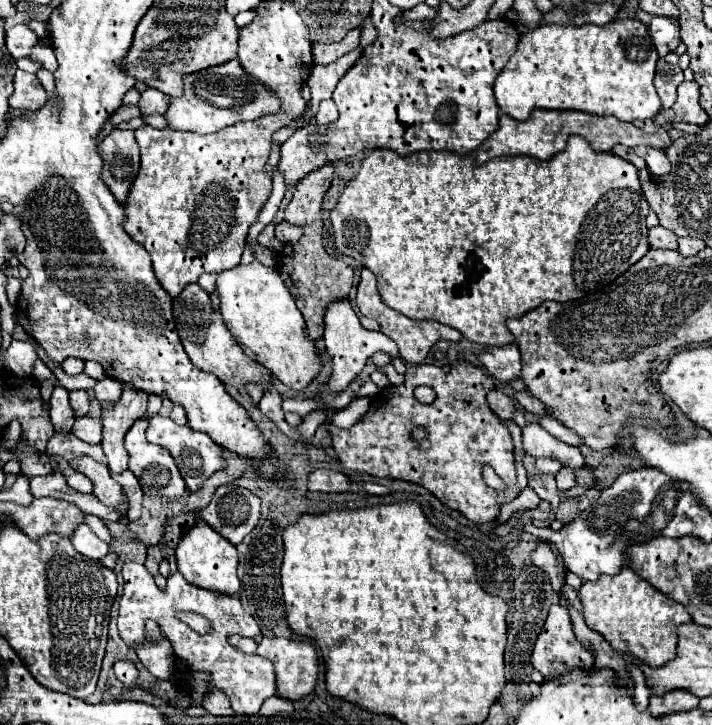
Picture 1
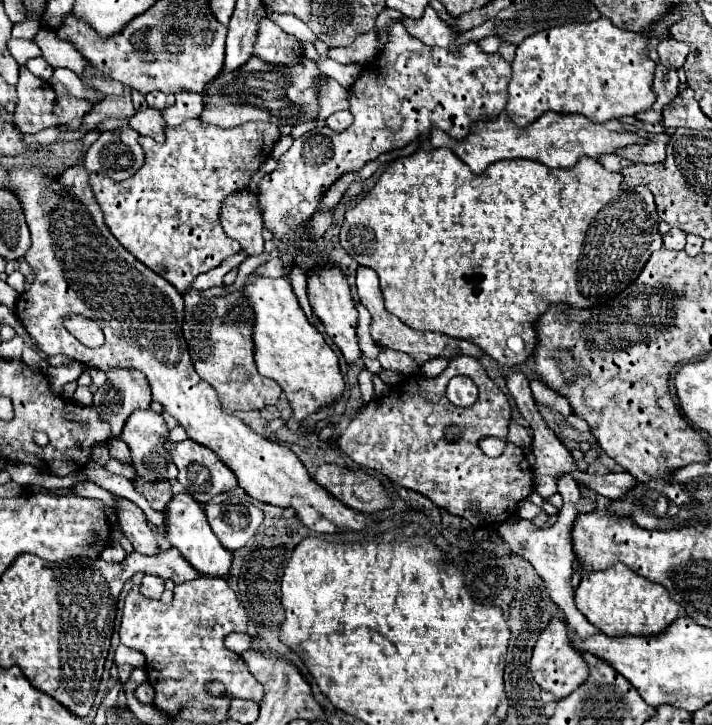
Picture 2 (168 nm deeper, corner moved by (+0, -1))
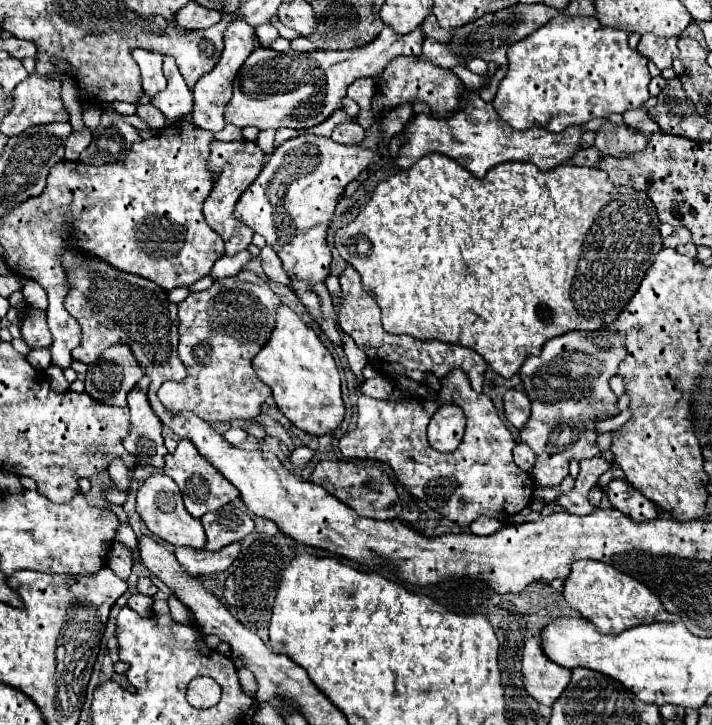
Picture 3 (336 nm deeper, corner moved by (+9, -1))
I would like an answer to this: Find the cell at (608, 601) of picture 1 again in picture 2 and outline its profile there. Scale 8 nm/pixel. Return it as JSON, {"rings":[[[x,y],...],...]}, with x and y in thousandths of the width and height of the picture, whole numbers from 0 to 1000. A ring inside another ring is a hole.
{"rings":[[[875,777],[850,788],[824,790],[808,815],[810,840],[853,879],[917,879],[931,873],[948,854],[962,848],[962,840],[942,826],[937,812],[889,790]]]}

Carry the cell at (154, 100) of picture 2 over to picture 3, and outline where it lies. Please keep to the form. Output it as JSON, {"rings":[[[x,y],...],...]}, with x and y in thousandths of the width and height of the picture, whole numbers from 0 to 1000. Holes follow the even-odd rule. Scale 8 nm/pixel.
{"rings":[[[188,68],[185,76],[199,98],[202,128],[216,134],[219,128],[225,128],[233,120],[233,106],[228,101],[228,79],[222,73],[205,70],[205,68]]]}

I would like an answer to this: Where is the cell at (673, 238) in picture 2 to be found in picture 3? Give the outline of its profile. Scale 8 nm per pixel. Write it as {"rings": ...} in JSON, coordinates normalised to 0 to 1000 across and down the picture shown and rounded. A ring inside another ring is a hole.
{"rings":[[[952,313],[941,327],[933,330],[933,341],[952,341],[952,338],[961,338],[961,335],[969,335],[972,332],[972,324],[963,313]]]}

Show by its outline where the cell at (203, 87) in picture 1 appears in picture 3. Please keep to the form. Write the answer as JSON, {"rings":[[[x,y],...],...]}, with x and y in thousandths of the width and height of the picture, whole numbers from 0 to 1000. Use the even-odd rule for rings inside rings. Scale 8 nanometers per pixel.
{"rings":[[[539,37],[528,57],[511,62],[508,68],[492,70],[430,70],[416,73],[410,68],[390,73],[374,65],[357,68],[357,73],[337,92],[329,112],[329,131],[315,150],[317,170],[331,175],[362,175],[368,178],[435,178],[458,167],[469,153],[480,150],[480,137],[486,123],[506,106],[528,106],[542,90],[548,90],[562,76],[587,79],[593,70],[593,37],[576,48],[559,54],[559,46],[551,46],[551,37]]]}

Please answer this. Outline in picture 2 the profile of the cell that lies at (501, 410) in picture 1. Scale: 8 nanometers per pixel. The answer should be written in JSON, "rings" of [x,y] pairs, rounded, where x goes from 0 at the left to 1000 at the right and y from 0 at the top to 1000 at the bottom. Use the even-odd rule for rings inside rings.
{"rings":[[[718,581],[715,586],[715,600],[712,600],[715,608],[721,608],[723,614],[729,617],[737,617],[737,614],[746,614],[746,600],[740,597],[740,592],[723,581]]]}

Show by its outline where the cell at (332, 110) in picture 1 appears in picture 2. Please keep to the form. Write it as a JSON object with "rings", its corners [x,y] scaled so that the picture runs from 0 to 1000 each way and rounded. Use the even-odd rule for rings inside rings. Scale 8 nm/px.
{"rings":[[[473,153],[473,156],[468,156],[468,159],[462,159],[462,161],[456,164],[456,170],[459,170],[468,181],[482,181],[482,178],[487,178],[487,175],[493,172],[493,167],[496,167],[496,159],[493,159],[490,153]]]}

